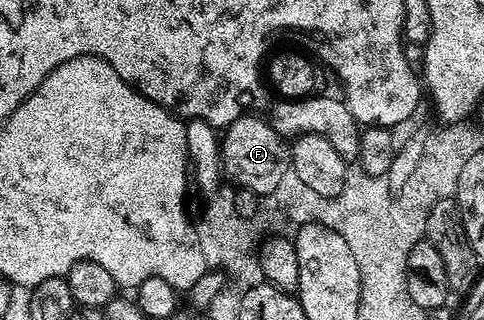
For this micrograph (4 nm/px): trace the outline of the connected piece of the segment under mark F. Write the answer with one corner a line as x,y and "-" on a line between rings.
243,113
221,132
221,174
235,188
253,191
259,197
270,197
282,179
287,178
288,143
285,138
275,134
274,128
263,116
261,119
250,114

